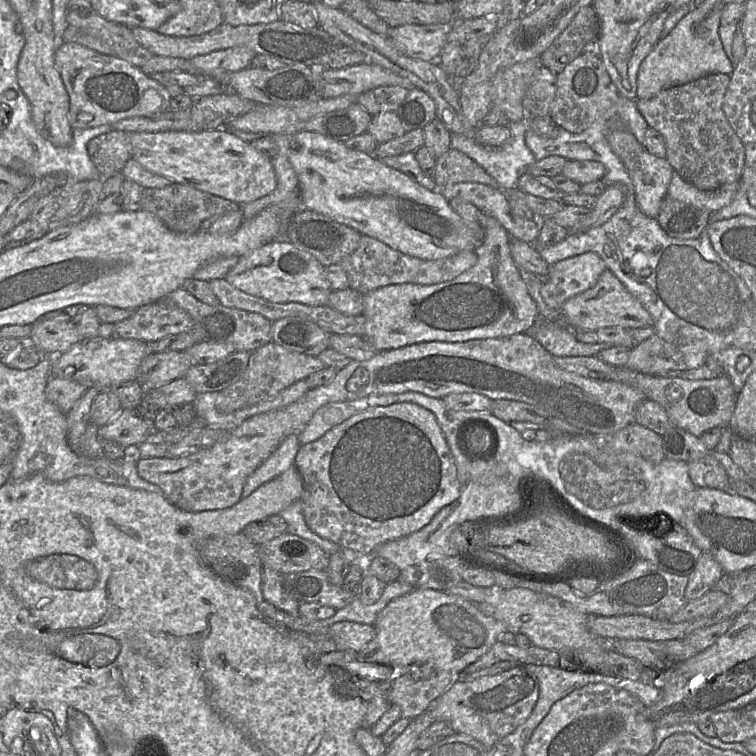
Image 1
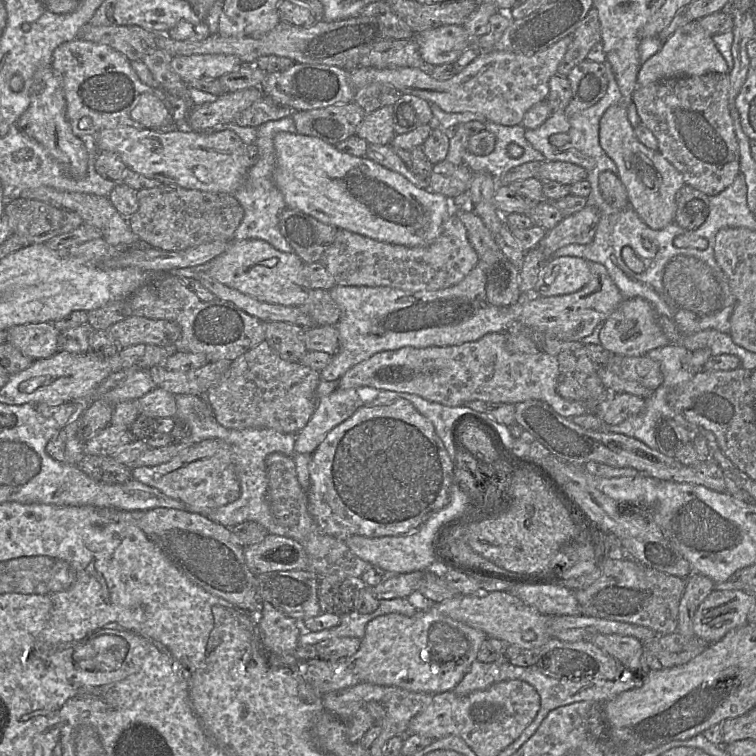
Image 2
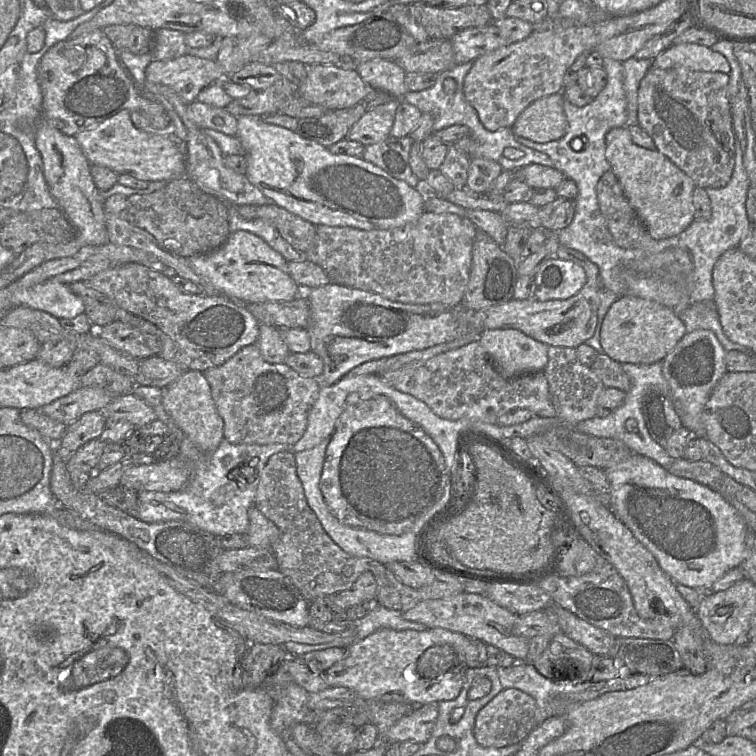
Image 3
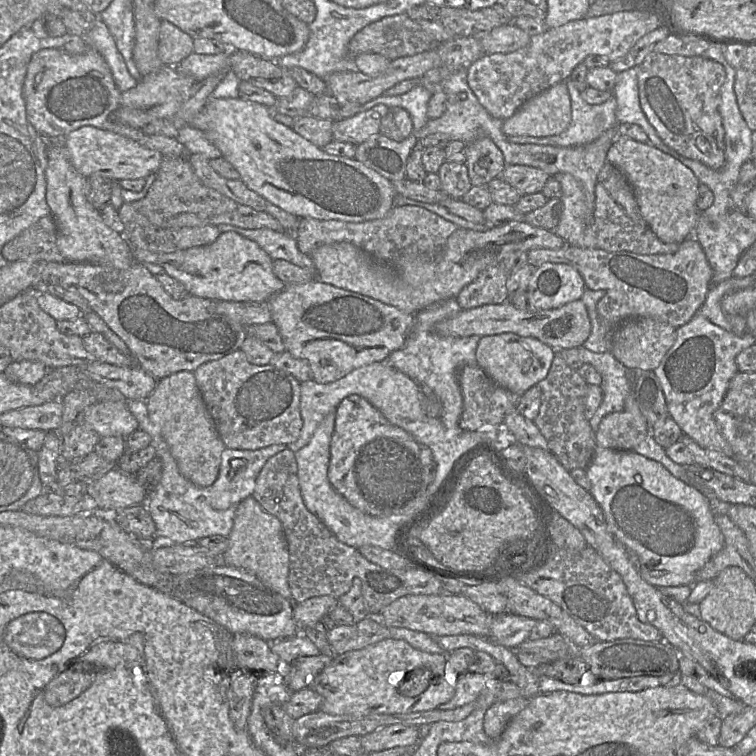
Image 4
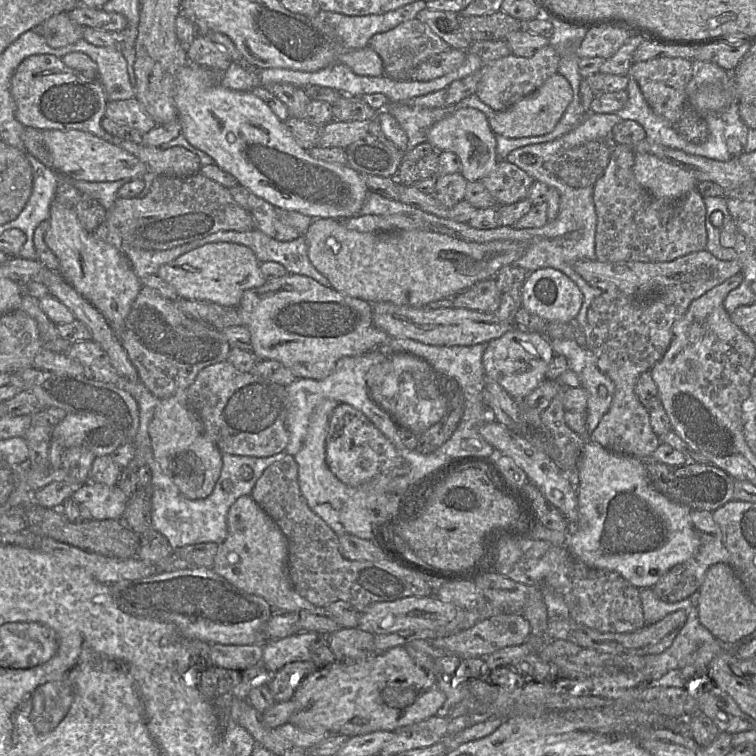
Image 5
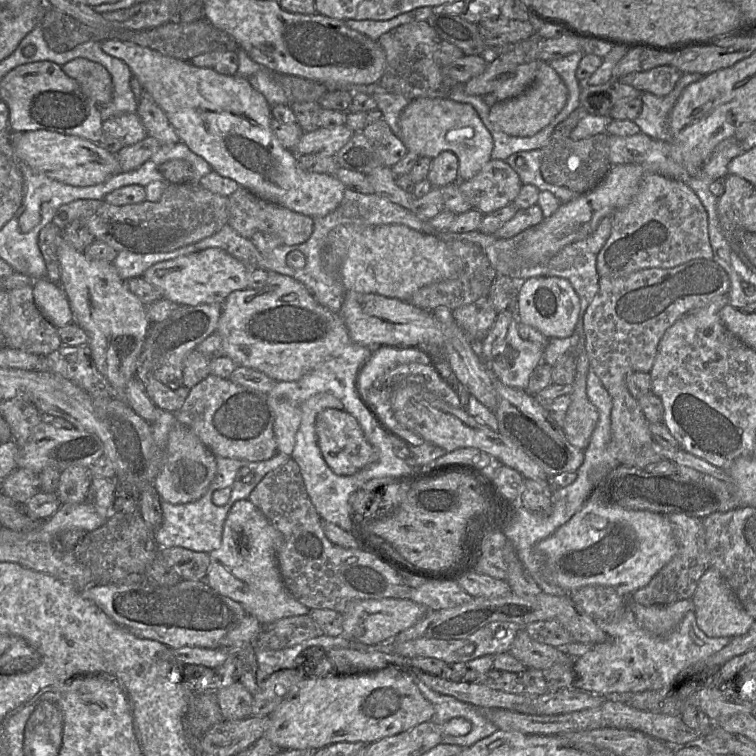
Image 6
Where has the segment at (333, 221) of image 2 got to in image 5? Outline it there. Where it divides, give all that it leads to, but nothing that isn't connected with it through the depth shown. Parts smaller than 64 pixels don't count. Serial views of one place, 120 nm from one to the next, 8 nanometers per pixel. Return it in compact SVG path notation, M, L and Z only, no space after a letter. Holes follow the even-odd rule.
M188 63L175 78L175 105L181 134L195 148L208 154L214 163L233 175L238 184L271 205L295 211L312 219L349 219L360 214L369 189L363 175L347 164L318 160L300 147L270 107L252 91L236 91L209 83L205 67Z

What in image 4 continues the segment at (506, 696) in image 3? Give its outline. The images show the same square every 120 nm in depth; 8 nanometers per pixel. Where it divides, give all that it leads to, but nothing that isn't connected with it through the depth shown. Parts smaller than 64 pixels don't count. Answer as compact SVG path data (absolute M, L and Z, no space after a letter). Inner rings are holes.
M524 696L517 698L495 701L484 715L484 731L491 740L497 740L510 720L523 710L530 699Z

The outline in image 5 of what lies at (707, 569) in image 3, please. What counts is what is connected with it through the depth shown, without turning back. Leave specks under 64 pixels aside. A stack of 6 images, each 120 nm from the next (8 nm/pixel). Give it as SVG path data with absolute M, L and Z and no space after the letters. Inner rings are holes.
M587 440L578 461L579 518L567 532L567 548L576 559L591 568L617 572L639 590L653 588L671 568L690 559L700 544L691 521L692 509L654 490L649 484L646 463Z

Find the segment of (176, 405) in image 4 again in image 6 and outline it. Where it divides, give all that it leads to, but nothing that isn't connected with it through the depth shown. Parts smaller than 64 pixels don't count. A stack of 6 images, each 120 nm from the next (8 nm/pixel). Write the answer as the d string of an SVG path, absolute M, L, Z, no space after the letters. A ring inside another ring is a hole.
M177 423L169 432L163 451L163 465L154 480L154 486L162 501L171 504L190 503L207 492L216 471L216 456L188 427Z

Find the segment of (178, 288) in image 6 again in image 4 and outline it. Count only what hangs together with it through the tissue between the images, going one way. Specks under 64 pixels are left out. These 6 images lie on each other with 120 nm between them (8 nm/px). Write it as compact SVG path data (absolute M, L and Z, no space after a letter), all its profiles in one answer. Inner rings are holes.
M226 232L211 244L190 248L173 253L155 253L132 248L133 261L152 263L163 267L165 273L181 282L189 295L207 298L214 301L230 302L264 302L285 288L272 269L273 259L255 242L236 232Z

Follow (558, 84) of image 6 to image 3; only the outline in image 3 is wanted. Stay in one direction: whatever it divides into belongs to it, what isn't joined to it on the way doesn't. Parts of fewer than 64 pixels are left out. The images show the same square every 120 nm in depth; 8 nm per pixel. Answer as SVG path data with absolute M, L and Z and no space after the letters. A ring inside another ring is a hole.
M561 92L535 100L517 117L511 126L512 131L540 143L560 139L568 128L564 100Z

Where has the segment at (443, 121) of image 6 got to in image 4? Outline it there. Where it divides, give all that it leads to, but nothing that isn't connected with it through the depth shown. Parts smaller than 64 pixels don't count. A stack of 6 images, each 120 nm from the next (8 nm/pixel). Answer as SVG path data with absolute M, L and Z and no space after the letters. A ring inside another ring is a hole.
M479 137L466 144L465 164L471 185L480 186L497 178L506 164L500 149L488 137Z

